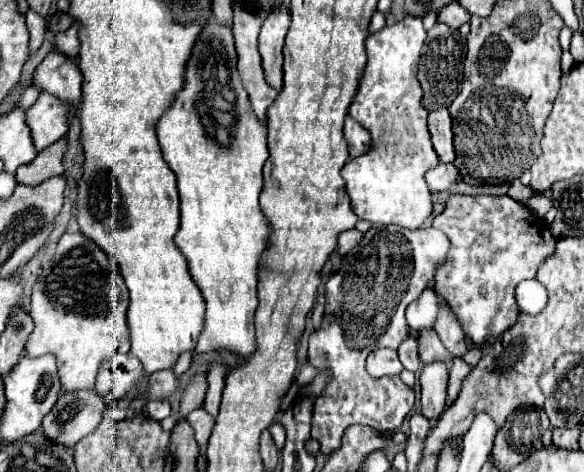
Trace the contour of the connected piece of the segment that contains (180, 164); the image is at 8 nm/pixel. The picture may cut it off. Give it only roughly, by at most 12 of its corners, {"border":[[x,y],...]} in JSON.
{"border":[[208,20],[156,132],[196,350],[258,350],[268,160],[232,30]]}

